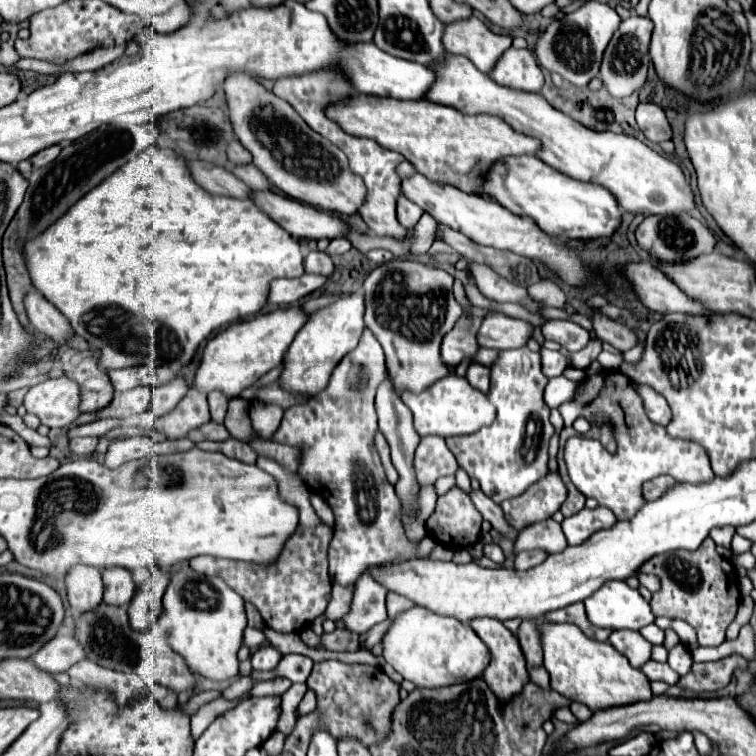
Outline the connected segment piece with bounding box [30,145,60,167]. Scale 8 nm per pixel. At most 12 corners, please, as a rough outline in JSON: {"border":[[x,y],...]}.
{"border":[[58,145],[46,147],[30,161],[34,167],[44,167],[58,157]]}

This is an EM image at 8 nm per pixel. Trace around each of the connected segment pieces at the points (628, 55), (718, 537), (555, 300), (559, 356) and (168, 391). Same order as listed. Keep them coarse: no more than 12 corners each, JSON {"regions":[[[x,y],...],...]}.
{"regions":[[[630,15],[604,53],[612,97],[644,87],[654,23]],[[732,526],[714,528],[710,537],[724,547],[730,541],[736,530]],[[542,277],[528,287],[540,303],[562,309],[566,295],[560,283]],[[542,347],[542,373],[548,379],[568,367],[564,353]],[[178,375],[168,385],[152,391],[154,417],[170,413],[186,395]]]}

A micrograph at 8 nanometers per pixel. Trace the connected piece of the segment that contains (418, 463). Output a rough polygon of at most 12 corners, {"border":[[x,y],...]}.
{"border":[[422,437],[414,453],[418,485],[458,471],[440,437]]}

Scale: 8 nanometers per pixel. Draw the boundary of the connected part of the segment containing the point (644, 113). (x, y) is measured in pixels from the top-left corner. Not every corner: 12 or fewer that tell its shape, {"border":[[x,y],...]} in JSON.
{"border":[[640,103],[636,121],[652,143],[672,139],[664,111],[654,103]]}

